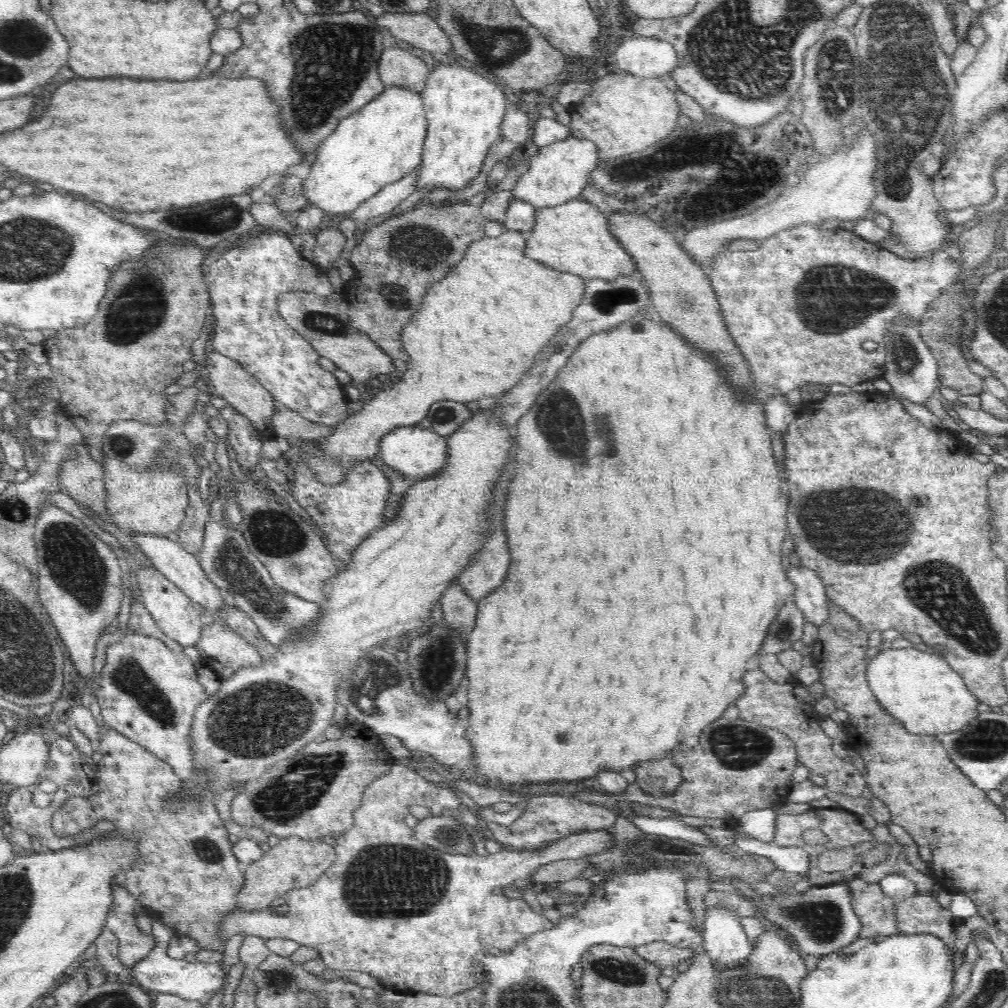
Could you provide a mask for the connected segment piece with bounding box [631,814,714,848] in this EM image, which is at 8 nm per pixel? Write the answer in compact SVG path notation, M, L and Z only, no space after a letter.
M634 815L632 823L642 829L645 834L657 834L670 838L678 838L697 846L705 848L714 848L714 843L710 841L708 834L701 830L702 828L694 828L687 826L679 819L672 818L648 818L642 815Z

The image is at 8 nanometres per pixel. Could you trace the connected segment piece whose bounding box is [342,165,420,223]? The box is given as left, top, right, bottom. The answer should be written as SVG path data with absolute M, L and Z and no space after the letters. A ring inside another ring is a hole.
M420 165L411 173L404 175L400 180L384 185L374 196L359 204L358 208L346 212L342 216L352 217L358 222L365 223L369 218L391 212L396 209L404 198L408 198L410 194L416 192L418 174L420 174Z

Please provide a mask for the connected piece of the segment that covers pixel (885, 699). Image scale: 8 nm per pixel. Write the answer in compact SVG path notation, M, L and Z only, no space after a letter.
M914 647L886 649L870 660L865 675L870 690L886 714L901 722L910 734L938 736L956 732L980 714L976 709L979 700L938 654Z

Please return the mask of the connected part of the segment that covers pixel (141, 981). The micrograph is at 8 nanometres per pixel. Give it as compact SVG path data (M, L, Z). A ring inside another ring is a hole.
M159 929L156 932L155 947L148 953L148 956L144 957L144 960L129 968L130 980L144 990L178 995L184 999L196 1000L200 1005L206 1007L214 993L224 984L225 974L220 969L220 963L210 964L198 960L190 963L186 959L174 959L168 956L167 947L170 937L170 932L165 929Z

